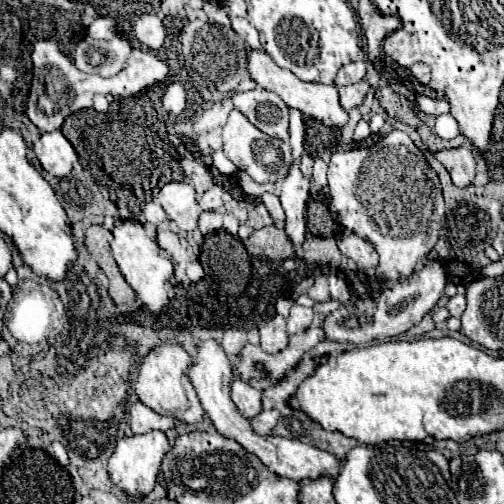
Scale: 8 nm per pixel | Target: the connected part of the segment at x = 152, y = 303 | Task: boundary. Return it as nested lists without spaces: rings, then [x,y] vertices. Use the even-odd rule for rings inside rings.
[[[124,220],[112,230],[112,256],[126,278],[126,282],[134,288],[136,296],[144,302],[144,306],[152,312],[158,314],[166,302],[168,302],[168,288],[170,288],[170,278],[172,278],[172,260],[166,250],[162,250],[156,242],[156,227],[153,229],[148,224],[140,224],[138,220]],[[148,226],[148,227],[147,227]],[[153,230],[153,236],[150,236]]]

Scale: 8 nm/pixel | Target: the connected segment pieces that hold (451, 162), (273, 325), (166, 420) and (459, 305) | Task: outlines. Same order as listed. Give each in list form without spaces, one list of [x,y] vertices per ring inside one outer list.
[[[468,146],[440,150],[434,156],[450,172],[452,182],[456,186],[468,186],[468,184],[472,184],[474,174],[476,174],[476,158],[474,158],[474,154],[472,154],[472,150]]]
[[[274,316],[260,328],[260,346],[268,354],[278,354],[288,346],[286,320],[282,316]]]
[[[136,402],[130,408],[130,426],[134,434],[144,434],[150,430],[170,430],[176,426],[176,420],[172,416],[160,416],[142,402]]]
[[[458,292],[456,296],[452,296],[452,298],[450,298],[450,302],[446,304],[446,308],[450,310],[450,314],[452,314],[452,316],[460,318],[460,316],[464,314],[464,310],[466,310],[466,296],[464,296],[462,292]]]

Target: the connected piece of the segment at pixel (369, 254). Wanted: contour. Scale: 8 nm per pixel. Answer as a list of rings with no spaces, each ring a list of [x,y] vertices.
[[[344,230],[338,242],[338,248],[344,256],[348,256],[350,260],[354,260],[359,270],[368,270],[378,266],[378,254],[374,250],[374,246],[366,240],[362,240],[360,236],[356,236],[350,230]]]

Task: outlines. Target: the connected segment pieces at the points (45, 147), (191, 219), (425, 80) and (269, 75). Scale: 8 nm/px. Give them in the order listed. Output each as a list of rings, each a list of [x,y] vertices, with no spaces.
[[[60,130],[42,134],[34,142],[34,154],[36,154],[40,166],[44,168],[44,172],[48,172],[50,176],[56,176],[56,178],[68,176],[72,170],[72,164],[78,160],[76,150],[72,148],[72,144],[64,138],[64,134]]]
[[[170,182],[160,188],[158,202],[182,232],[192,232],[198,228],[200,206],[196,202],[194,186]]]
[[[414,64],[410,68],[410,72],[414,74],[414,78],[420,82],[420,84],[430,84],[430,68],[426,64]]]
[[[248,48],[248,76],[262,86],[264,90],[276,92],[290,108],[300,110],[302,114],[316,118],[320,122],[324,122],[326,126],[338,126],[342,128],[348,122],[348,114],[342,110],[340,102],[338,102],[338,90],[332,84],[314,84],[314,82],[304,82],[300,78],[296,78],[290,70],[284,70],[280,66],[274,64],[274,60],[270,58],[270,54],[266,54],[264,50],[252,50]]]

